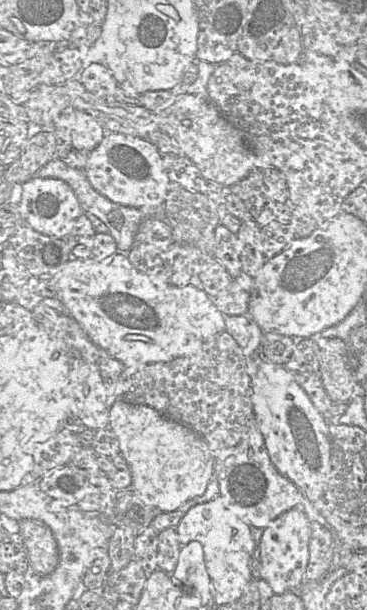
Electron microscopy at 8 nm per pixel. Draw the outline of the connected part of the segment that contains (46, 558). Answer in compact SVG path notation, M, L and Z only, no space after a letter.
M35 519L19 520L18 527L25 541L30 567L40 575L51 574L59 562L58 546L51 529Z

